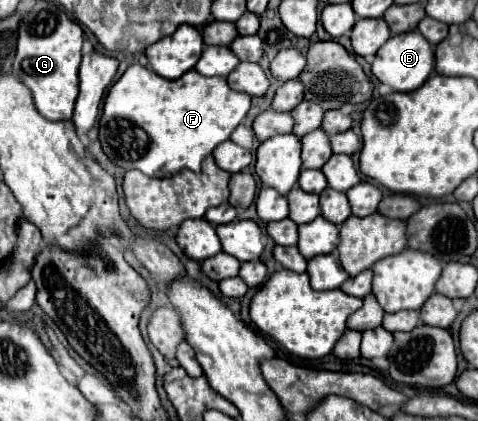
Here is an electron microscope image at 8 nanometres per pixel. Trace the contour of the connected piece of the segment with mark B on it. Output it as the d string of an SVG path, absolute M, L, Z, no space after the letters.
M418 30L392 36L380 48L380 52L376 52L376 58L372 62L372 74L382 84L388 84L392 90L400 90L400 92L412 92L420 88L420 84L424 84L424 80L432 74L432 70L434 70L434 50L428 44L428 40L420 36Z

